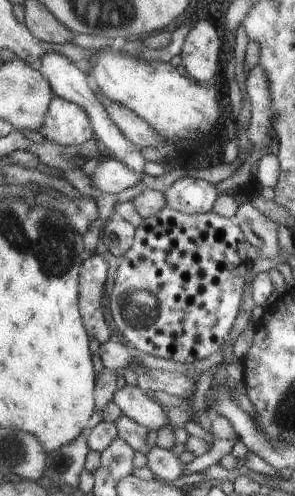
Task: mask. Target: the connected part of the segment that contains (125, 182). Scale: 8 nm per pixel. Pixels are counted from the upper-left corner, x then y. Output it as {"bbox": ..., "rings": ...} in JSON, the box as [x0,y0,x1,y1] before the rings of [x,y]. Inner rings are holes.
{"bbox":[89,157,144,194],"rings":[[[110,157],[101,160],[89,178],[94,188],[112,194],[133,187],[141,181],[144,174],[131,169],[117,158]]]}

